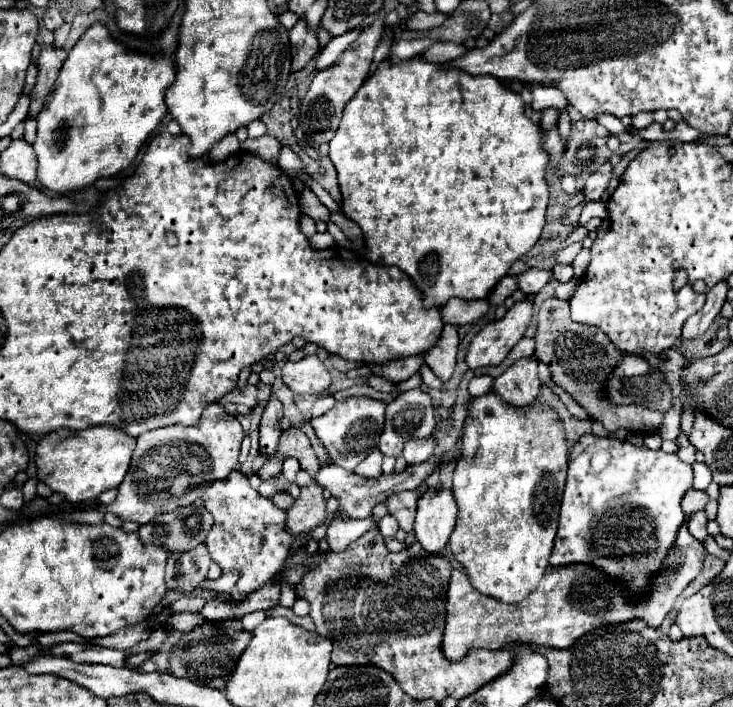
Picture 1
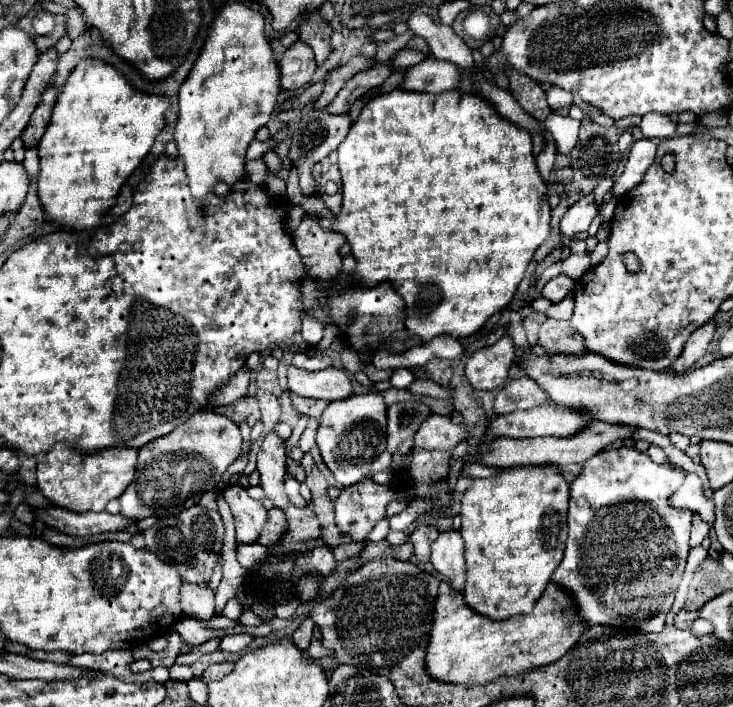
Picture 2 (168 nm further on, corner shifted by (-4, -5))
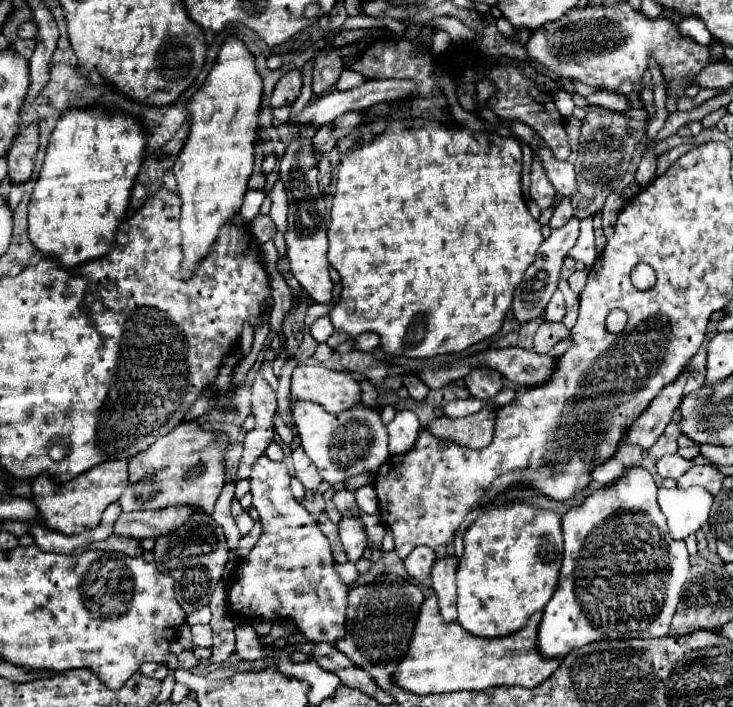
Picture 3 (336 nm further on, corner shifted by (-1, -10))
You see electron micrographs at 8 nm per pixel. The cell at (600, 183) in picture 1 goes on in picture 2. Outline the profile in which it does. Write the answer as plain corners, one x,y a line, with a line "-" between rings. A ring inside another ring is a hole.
594,193
580,197
562,217
560,221
560,233
564,237
574,237
576,233
584,233
588,229
588,225
592,223
592,219
596,217
598,207
596,207
596,199

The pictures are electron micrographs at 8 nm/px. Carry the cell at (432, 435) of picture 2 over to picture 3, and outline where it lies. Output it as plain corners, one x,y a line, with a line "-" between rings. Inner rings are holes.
487,406
477,414
465,418
437,418
429,422
429,430
437,438
451,438
459,446
465,448
485,448
493,440
493,424
495,424
495,408

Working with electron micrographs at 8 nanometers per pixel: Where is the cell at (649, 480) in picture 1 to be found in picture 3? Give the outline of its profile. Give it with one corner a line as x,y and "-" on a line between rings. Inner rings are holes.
631,468
625,478
617,480
609,488
597,490
581,506
571,508
563,516
561,526
563,526
563,538
565,538
563,566
561,566
559,586
557,586
555,594
553,594
553,598
549,600
549,604
545,606
543,618
541,618
541,624
539,624
539,632
537,632
537,650
539,650
539,654
543,658
549,658
551,660
551,658
565,658
571,650
581,648
581,646
591,644
591,642
597,642
597,640
609,640
609,638
619,638
619,640
621,638
661,638
661,636
667,636
671,618
673,618
673,614
677,610
677,604
681,600
681,594
683,594
683,586
685,586
685,582
689,578
689,554
687,554
685,542
675,542
669,536
665,516
661,514
661,510
657,506
657,486
655,486
651,474
647,470
643,470
643,468

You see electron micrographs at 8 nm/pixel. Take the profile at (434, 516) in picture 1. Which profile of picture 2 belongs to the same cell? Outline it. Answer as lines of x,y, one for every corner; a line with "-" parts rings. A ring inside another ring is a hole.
442,531
438,539
432,543
432,557
434,569
452,581
452,587
462,591
466,581
464,571
464,541
458,531

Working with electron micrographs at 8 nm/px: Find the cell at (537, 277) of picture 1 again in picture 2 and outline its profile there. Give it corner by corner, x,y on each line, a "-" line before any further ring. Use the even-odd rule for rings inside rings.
558,275
558,277
550,279
550,281
544,285
542,295
544,295
546,299
550,299
552,303
558,303
558,301
562,301
562,299
566,297
566,293
568,293
570,289
574,289
574,281
572,281
570,277
566,277
566,275

